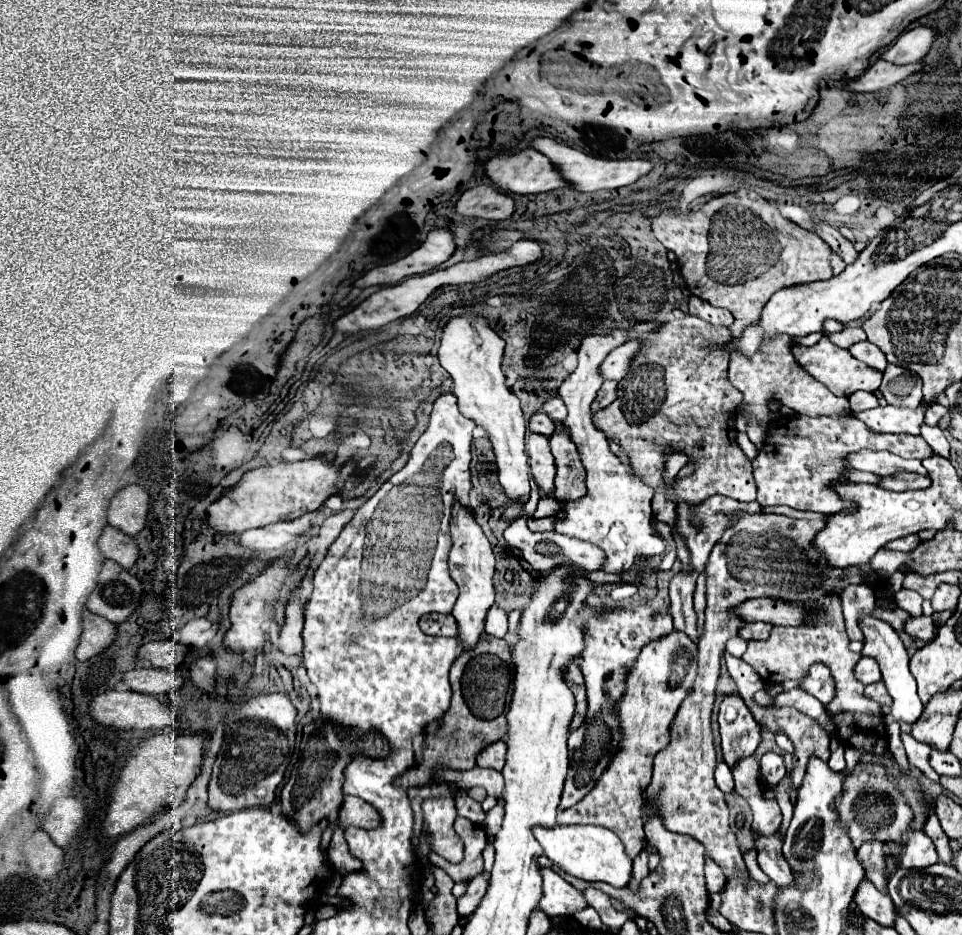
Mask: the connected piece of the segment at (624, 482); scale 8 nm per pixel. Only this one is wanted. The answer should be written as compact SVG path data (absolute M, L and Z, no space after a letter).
M616 331L616 335L602 333L602 335L590 335L582 341L578 349L578 367L574 373L570 373L562 385L556 389L556 395L564 401L568 409L568 417L562 421L562 427L574 441L580 461L586 467L586 485L588 495L570 501L564 507L564 519L558 519L554 523L554 531L578 537L582 541L590 541L598 545L606 557L610 559L610 565L606 565L606 573L624 573L632 567L634 559L648 557L648 555L664 555L666 543L652 527L652 493L634 477L634 471L628 463L620 461L608 447L608 439L602 431L596 429L590 415L590 405L596 397L598 387L602 381L598 381L598 365L604 361L604 357L618 345L626 341L626 331Z

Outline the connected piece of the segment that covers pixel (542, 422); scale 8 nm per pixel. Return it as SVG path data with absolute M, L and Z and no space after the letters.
M536 413L536 415L532 417L532 423L528 423L528 429L530 429L530 431L536 431L536 433L548 437L548 439L556 433L554 423L552 423L546 415L542 415L542 413Z

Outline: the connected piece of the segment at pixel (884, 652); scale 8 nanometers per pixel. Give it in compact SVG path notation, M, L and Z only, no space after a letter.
M864 615L860 619L860 627L862 627L862 633L866 637L866 643L864 643L861 654L870 655L878 661L880 671L882 671L882 681L888 689L888 695L892 697L892 707L890 707L890 713L886 715L886 721L904 721L908 725L914 725L920 719L924 705L918 699L916 681L908 669L908 653L900 641L898 633L888 623L884 623L872 615Z

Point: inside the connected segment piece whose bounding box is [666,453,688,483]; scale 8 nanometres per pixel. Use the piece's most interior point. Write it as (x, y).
(678, 460)

